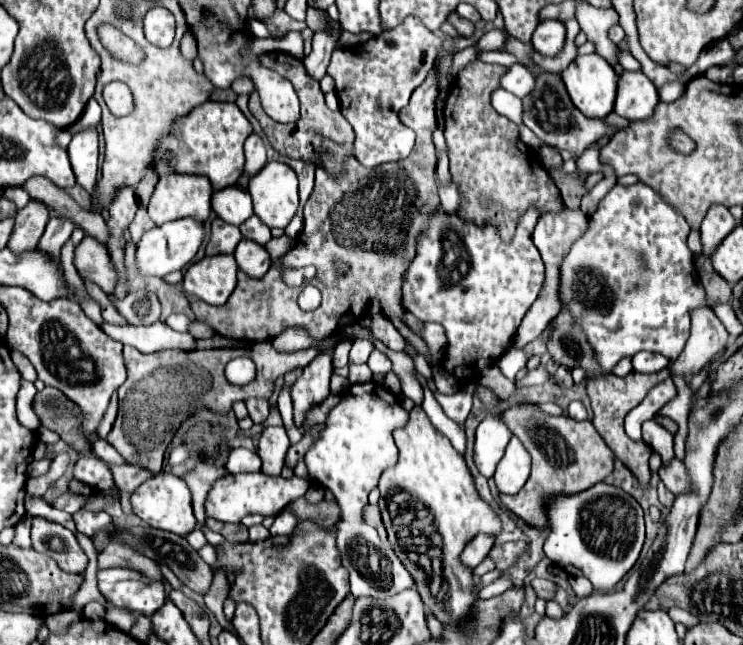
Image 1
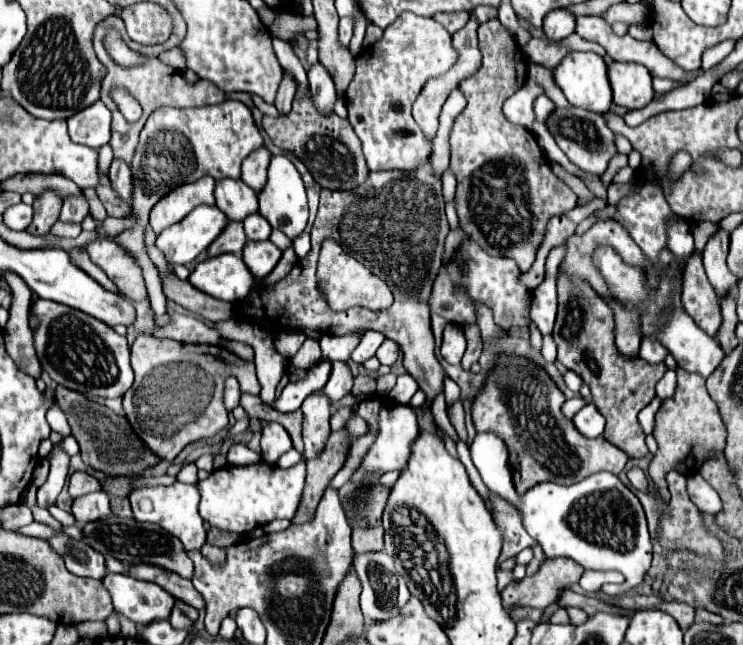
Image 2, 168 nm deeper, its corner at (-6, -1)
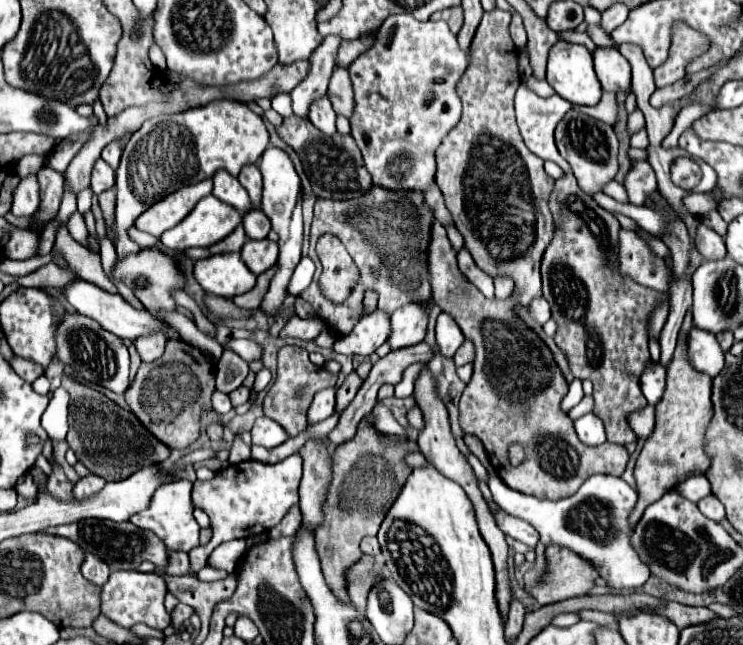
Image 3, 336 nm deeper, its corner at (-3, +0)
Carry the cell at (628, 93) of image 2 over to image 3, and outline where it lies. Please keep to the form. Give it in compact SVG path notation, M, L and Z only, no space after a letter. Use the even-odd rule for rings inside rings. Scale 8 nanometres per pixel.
M598 47L594 53L594 69L606 93L626 95L632 89L632 71L626 57L618 49Z

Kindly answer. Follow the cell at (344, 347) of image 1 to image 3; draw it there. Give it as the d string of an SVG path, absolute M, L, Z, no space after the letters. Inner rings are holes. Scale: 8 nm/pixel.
M336 387L322 389L322 391L318 391L318 395L314 395L314 401L308 409L308 421L310 423L324 421L334 413L334 395L336 395Z

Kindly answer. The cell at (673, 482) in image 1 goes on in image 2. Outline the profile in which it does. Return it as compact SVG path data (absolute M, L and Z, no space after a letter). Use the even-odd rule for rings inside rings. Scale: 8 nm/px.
M691 476L687 480L687 486L689 486L689 498L701 512L715 516L723 510L719 494L701 476Z

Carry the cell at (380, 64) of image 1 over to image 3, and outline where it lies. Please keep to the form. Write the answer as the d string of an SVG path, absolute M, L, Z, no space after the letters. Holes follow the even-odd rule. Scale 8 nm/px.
M390 15L382 25L380 29L376 31L376 41L374 45L364 51L362 55L358 55L350 67L350 79L352 79L352 87L354 87L354 101L356 101L356 107L354 107L354 115L350 117L350 125L352 125L352 137L356 139L356 145L360 147L362 151L362 157L364 157L364 165L368 169L368 173L372 175L372 181L374 185L380 185L380 187L390 187L390 189L420 189L420 191L426 191L428 185L434 181L434 173L436 173L436 161L434 161L434 151L436 147L440 145L440 141L446 137L446 133L456 127L456 123L460 121L460 113L462 113L462 105L460 105L460 97L456 95L456 83L458 79L462 77L462 73L466 71L466 57L464 53L460 51L458 47L458 41L456 41L456 35L448 29L448 23L446 21L418 21L414 19L412 15Z

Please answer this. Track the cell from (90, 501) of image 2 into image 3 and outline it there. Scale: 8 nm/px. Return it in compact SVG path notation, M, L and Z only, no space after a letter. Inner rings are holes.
M88 475L88 477L82 477L76 485L74 485L74 499L86 499L94 493L98 493L102 487L106 485L106 481L98 475Z

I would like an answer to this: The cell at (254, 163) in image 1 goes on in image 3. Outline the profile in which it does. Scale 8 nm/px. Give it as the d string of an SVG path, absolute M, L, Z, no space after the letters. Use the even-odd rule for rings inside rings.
M246 165L240 175L238 175L238 181L242 183L242 187L248 191L254 207L260 207L260 197L262 197L262 175L260 175L260 169L258 165Z

